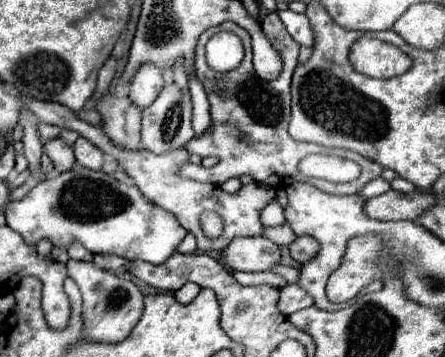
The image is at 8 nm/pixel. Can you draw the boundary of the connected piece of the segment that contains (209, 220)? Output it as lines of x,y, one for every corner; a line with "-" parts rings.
203,213
201,227
203,227
205,237
219,237
221,229
223,229
223,221
221,221
221,217
217,217
217,213

